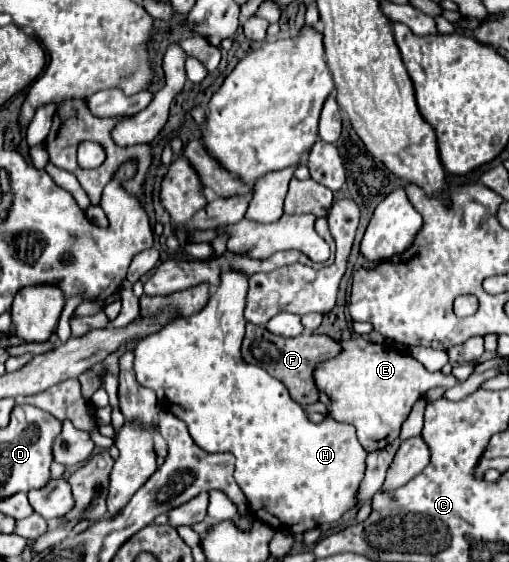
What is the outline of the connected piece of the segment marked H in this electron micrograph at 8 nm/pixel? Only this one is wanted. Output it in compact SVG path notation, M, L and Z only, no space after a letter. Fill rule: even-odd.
M224 271L222 273L222 283L218 285L218 289L212 293L210 301L206 303L206 307L190 317L180 317L176 319L174 323L166 325L162 331L154 333L154 335L148 335L144 341L140 341L134 349L134 371L136 371L136 379L144 385L144 387L150 387L152 391L156 391L156 395L160 397L158 403L162 409L174 413L176 417L180 417L182 421L186 421L188 427L190 427L190 435L192 439L196 441L198 447L202 447L204 451L210 451L210 453L218 453L218 451L230 451L234 453L236 457L236 483L238 487L242 489L242 493L246 495L248 503L250 503L250 513L254 517L258 517L260 521L266 521L268 525L272 525L276 531L282 531L282 533L304 533L308 529L314 529L314 527L320 527L324 523L332 523L336 519L340 519L340 515L344 511L348 511L350 507L356 505L356 489L364 477L364 469L366 469L366 451L364 447L358 443L358 437L356 437L356 429L348 423L338 423L330 417L326 417L322 423L312 423L308 421L304 409L290 399L286 387L274 379L272 375L268 375L264 369L260 367L254 367L254 365L248 365L242 361L240 357L240 345L242 345L242 339L244 339L244 325L246 325L246 319L242 315L244 311L244 305L246 305L246 289L248 289L248 279L240 273L234 273L234 271Z

